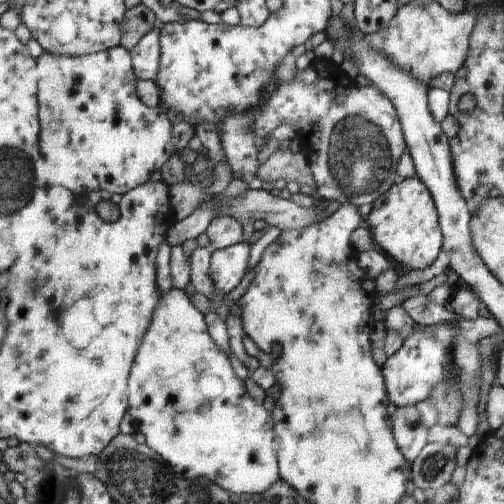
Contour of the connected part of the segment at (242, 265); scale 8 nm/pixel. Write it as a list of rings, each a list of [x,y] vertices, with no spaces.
[[[252,241],[212,250],[209,273],[215,289],[227,295],[245,275]]]

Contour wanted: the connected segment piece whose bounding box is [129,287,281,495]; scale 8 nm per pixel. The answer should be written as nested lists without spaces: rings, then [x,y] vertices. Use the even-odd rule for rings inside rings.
[[[172,287],[168,292],[162,293],[159,298],[158,310],[154,310],[154,322],[150,323],[150,334],[146,334],[146,342],[142,343],[142,350],[137,350],[138,366],[134,366],[134,374],[130,375],[130,416],[133,418],[136,431],[144,434],[145,444],[170,466],[178,476],[184,479],[208,479],[215,482],[221,489],[230,494],[262,494],[272,484],[281,478],[277,461],[277,446],[275,444],[274,419],[272,413],[266,411],[260,404],[256,404],[246,390],[244,380],[236,377],[230,360],[216,343],[210,338],[207,331],[205,316],[194,308],[189,297],[183,290]]]

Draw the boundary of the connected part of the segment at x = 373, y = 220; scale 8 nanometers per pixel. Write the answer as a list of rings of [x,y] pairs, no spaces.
[[[417,176],[399,180],[378,197],[369,212],[368,224],[374,242],[384,250],[384,254],[389,254],[406,268],[426,268],[441,251],[443,236],[438,213],[430,191]]]

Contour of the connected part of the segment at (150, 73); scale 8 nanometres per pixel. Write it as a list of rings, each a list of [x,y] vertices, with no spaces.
[[[161,24],[150,29],[148,34],[145,34],[138,44],[130,51],[133,55],[133,66],[136,68],[138,78],[140,80],[155,80],[157,79],[157,70],[160,58],[159,47],[159,30]]]

